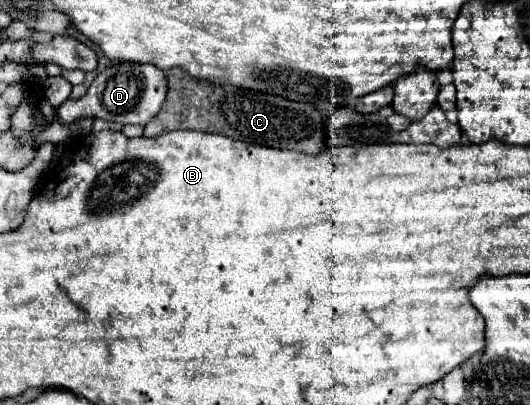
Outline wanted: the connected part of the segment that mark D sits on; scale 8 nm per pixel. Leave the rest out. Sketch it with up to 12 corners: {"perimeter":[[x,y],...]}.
{"perimeter":[[117,63],[57,119],[145,127],[161,109],[167,77],[155,65]]}

